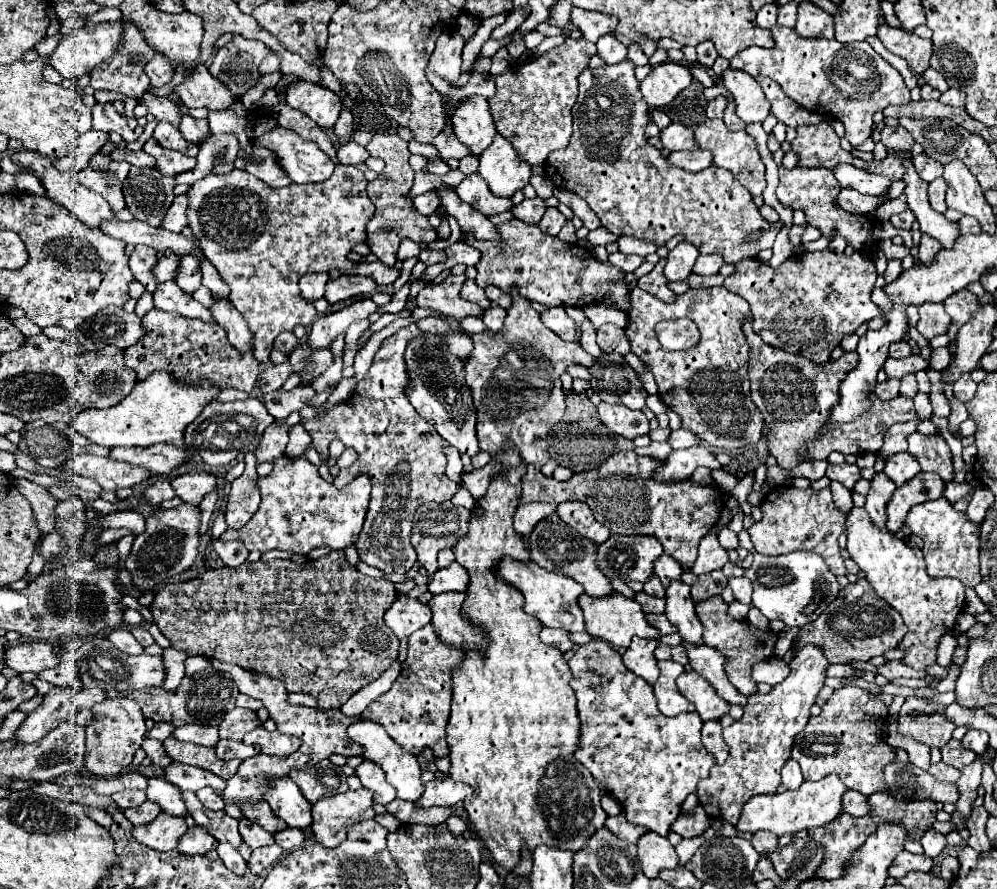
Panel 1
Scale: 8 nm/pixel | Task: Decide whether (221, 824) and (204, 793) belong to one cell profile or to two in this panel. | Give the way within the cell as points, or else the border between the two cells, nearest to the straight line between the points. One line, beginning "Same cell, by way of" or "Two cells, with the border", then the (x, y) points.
Two cells, with the border (195, 792), (197, 798), (203, 803), (203, 806), (206, 806), (207, 808), (209, 808), (209, 810), (221, 811), (224, 809)

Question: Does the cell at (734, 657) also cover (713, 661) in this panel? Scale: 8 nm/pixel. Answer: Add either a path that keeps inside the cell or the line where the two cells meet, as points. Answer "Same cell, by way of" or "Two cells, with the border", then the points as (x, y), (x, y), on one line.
Two cells, with the border (703, 643), (723, 652), (725, 655), (724, 669), (729, 682), (741, 694), (748, 697)

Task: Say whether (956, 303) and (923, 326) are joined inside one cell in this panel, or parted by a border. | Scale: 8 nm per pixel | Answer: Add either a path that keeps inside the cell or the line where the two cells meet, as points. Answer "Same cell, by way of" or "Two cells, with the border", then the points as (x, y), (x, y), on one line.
Two cells, with the border (942, 303), (942, 305), (945, 307), (945, 312), (950, 316), (950, 326), (949, 329), (946, 331), (946, 334)

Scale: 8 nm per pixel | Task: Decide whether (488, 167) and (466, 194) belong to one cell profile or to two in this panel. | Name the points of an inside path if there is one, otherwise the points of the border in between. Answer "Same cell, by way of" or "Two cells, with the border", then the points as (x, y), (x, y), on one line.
Two cells, with the border (476, 173), (479, 173), (479, 176), (481, 176), (481, 178), (485, 180), (488, 189), (491, 190), (491, 192), (495, 196), (501, 198), (511, 198)

